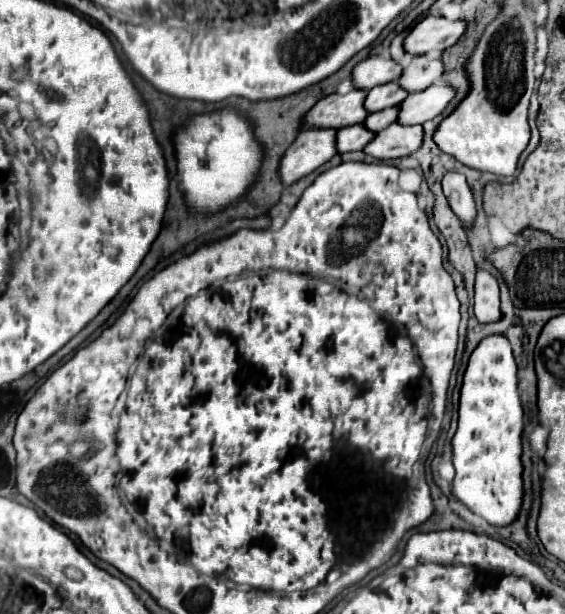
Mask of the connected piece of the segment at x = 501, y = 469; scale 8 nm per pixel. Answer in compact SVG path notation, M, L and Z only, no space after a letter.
M494 334L490 338L484 338L480 346L472 352L466 374L464 374L464 384L460 390L460 408L458 408L458 430L452 440L454 448L454 468L456 468L456 478L452 482L452 492L454 496L468 506L474 514L482 516L488 524L492 526L508 526L520 510L522 504L522 406L520 406L520 396L516 388L516 362L512 358L512 348L510 342Z

